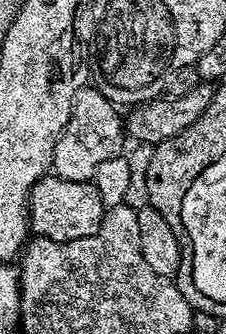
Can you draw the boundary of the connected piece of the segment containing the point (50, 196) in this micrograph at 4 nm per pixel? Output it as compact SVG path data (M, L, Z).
M47 173L30 190L28 200L28 227L39 239L51 239L67 243L96 233L102 224L102 216L108 208L100 201L100 193L93 182L73 183L59 175Z

